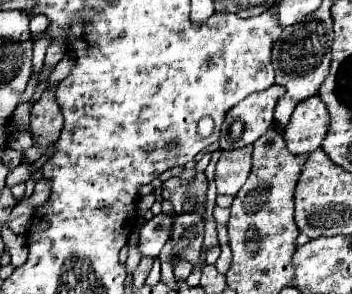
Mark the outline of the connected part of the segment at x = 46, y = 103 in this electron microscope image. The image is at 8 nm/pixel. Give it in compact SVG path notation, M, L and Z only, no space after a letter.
M49 85L37 103L33 103L31 109L31 127L29 131L35 137L37 145L49 147L59 139L59 131L63 127L63 115L59 111L59 105L55 103L55 87Z

